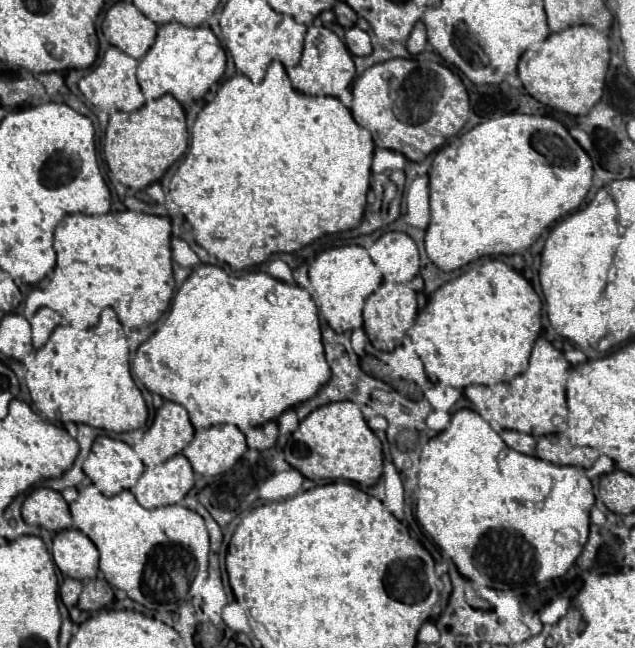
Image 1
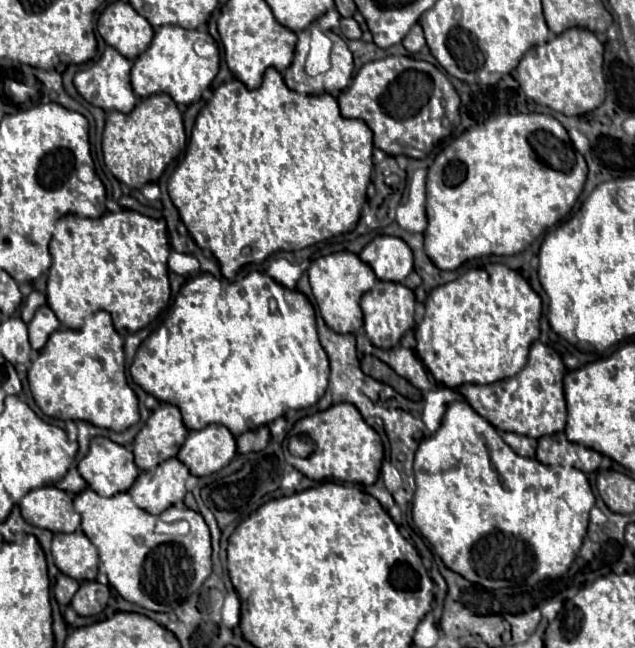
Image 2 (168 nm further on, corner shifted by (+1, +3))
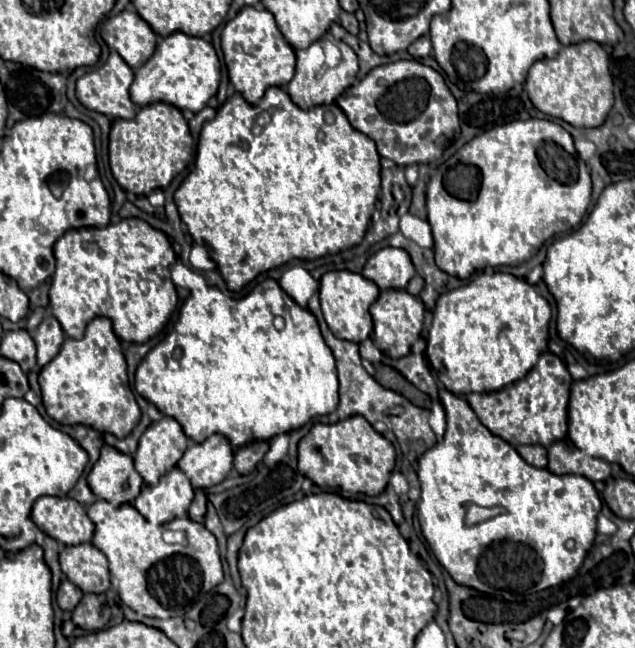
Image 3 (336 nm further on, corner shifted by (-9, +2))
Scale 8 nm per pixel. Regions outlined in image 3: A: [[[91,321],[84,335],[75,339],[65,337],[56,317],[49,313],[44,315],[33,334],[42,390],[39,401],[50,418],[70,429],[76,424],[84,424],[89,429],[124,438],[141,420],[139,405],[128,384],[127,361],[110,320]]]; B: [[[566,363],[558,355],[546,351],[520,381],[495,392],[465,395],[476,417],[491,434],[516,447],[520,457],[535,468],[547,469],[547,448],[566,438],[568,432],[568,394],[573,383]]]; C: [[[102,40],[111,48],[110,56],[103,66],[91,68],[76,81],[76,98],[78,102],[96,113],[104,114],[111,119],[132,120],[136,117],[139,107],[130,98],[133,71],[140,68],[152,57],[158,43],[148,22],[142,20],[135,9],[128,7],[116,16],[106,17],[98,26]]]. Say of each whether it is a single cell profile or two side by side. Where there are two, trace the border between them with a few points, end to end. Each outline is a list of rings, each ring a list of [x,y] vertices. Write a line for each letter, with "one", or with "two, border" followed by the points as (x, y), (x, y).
A: two, border (65, 337), (54, 357), (39, 369)
B: two, border (516, 447), (521, 444), (539, 444), (543, 445), (546, 449)
C: two, border (112, 51), (114, 50), (132, 71)

